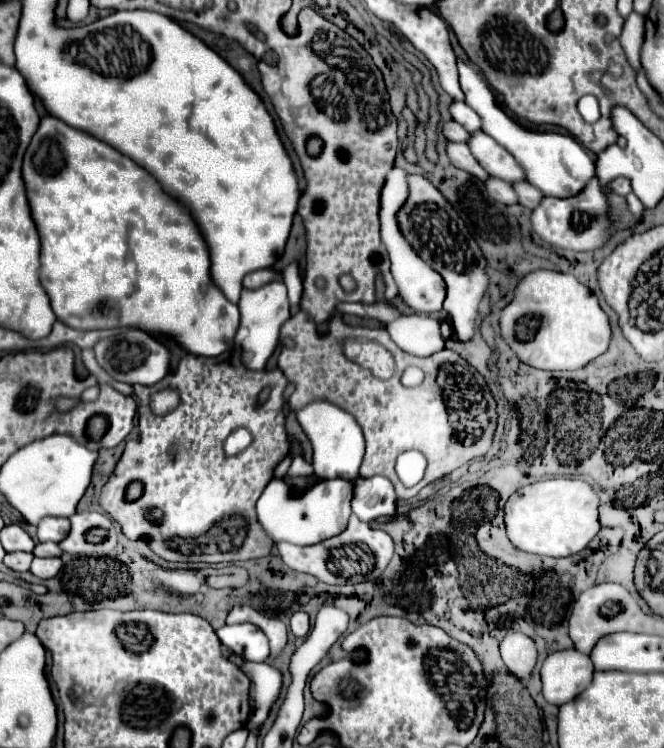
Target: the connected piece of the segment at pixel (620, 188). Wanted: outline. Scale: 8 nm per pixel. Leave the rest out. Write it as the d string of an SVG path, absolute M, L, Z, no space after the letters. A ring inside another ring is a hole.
M618 177L618 179L614 179L612 183L608 183L608 187L610 187L610 191L612 191L612 193L616 193L616 195L622 195L622 197L626 197L626 195L632 191L632 187L630 187L630 181L626 181L624 177Z

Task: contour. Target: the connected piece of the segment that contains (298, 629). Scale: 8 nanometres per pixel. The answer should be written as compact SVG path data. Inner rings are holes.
M304 611L292 615L292 619L290 619L290 631L292 631L296 637L308 635L308 631L310 631L310 623L308 623L308 615L306 615Z

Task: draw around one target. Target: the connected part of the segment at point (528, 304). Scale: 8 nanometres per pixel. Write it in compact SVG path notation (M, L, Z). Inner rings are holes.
M540 269L528 273L520 281L514 301L502 309L500 333L522 363L546 371L570 371L582 369L606 353L612 337L612 327L608 315L598 303L598 297L574 275ZM522 317L534 317L540 321L536 331L528 333L526 339L516 337L516 323Z

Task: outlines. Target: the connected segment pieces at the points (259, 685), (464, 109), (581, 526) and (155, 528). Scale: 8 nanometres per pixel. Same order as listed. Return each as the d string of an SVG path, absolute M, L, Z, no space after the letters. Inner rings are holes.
M242 663L242 671L252 681L250 689L250 719L248 719L248 731L258 731L264 721L268 719L268 713L272 705L276 703L280 689L282 689L282 673L268 665L268 663Z
M454 101L452 107L450 107L450 113L452 113L454 121L458 121L460 125L464 125L466 131L476 133L476 131L482 129L482 121L480 121L478 113L476 113L474 109L470 109L466 103L458 103L458 101Z
M564 477L544 479L522 487L508 499L504 507L506 531L520 551L548 557L568 557L584 551L602 529L598 521L598 507L598 493L586 481Z
M226 351L218 357L196 357L196 355L184 355L176 367L176 371L170 371L160 383L152 385L152 387L144 387L144 385L134 385L134 395L138 399L138 429L140 429L140 435L138 439L134 441L128 441L126 443L126 449L124 449L124 455L122 459L118 461L110 481L104 485L102 489L102 497L100 497L100 505L104 511L108 511L122 527L122 533L128 537L128 539L140 539L140 537L146 537L150 539L150 547L154 553L158 553L162 559L166 561L194 561L194 563L236 563L236 561L246 561L246 559L258 559L258 557L266 557L270 555L270 549L274 545L274 541L270 541L270 537L266 537L266 531L262 529L262 525L258 525L258 517L254 513L254 505L258 501L258 497L262 495L264 487L270 483L270 479L274 477L274 467L288 455L290 451L290 443L288 443L288 435L286 435L286 429L284 429L284 389L288 385L288 379L284 377L284 373L280 369L274 369L274 371L252 371L252 369L244 369L242 361L240 361L240 353L238 351ZM160 389L176 389L178 395L180 395L180 405L168 413L166 417L160 417L160 415L154 415L148 407L148 399L150 399L150 393L154 391L160 391ZM268 389L268 395L262 399L262 391ZM238 427L246 427L250 433L252 433L252 443L248 449L244 449L242 453L234 455L234 457L228 457L224 453L224 439ZM130 481L142 481L144 485L144 495L138 499L138 501L132 501L128 503L124 499L124 489Z

